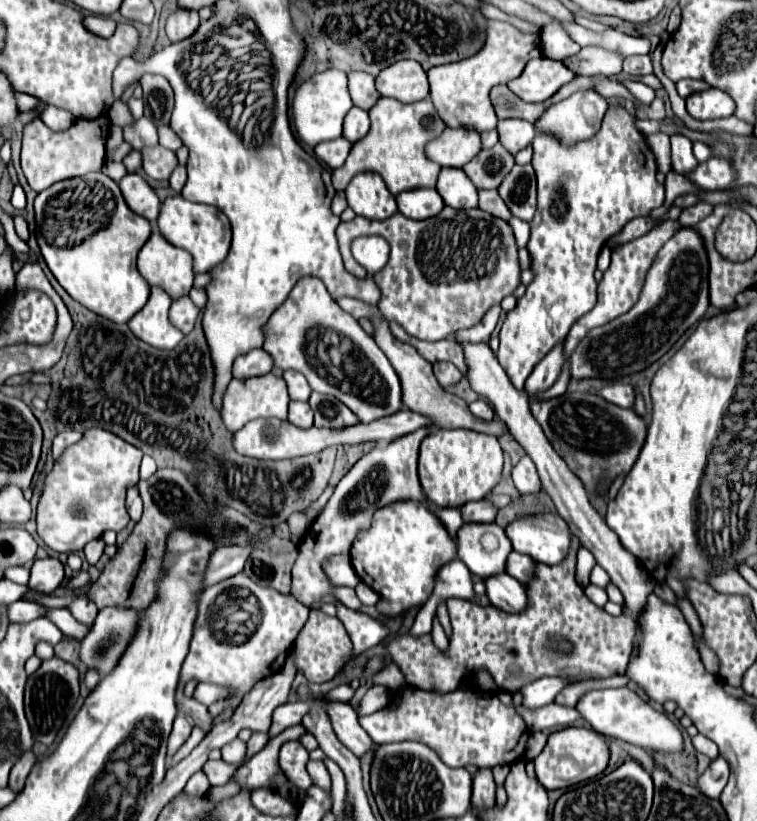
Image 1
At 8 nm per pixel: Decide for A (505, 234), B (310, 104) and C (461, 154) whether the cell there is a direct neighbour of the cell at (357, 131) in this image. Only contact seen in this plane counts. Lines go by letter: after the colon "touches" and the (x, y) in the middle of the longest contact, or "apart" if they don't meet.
A: apart
B: touches (343, 120)
C: apart

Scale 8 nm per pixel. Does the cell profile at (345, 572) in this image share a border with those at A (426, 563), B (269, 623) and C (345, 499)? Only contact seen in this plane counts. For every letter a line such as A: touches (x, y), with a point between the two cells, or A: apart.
A: touches (351, 560)
B: apart
C: touches (327, 577)

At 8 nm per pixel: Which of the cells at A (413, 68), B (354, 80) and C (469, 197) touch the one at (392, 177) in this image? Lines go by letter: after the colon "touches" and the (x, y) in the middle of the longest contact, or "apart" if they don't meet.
A: touches (403, 102)
B: touches (374, 104)
C: touches (437, 177)

